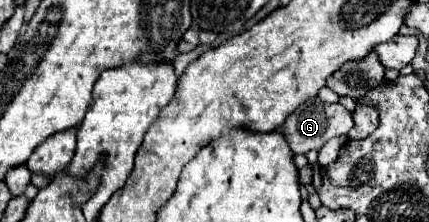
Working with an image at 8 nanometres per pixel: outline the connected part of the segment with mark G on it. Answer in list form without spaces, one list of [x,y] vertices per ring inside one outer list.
[[[313,97],[299,105],[283,123],[283,135],[293,153],[307,153],[311,149],[319,151],[329,139],[347,135],[353,127],[353,115],[341,103],[323,103],[319,97]]]

